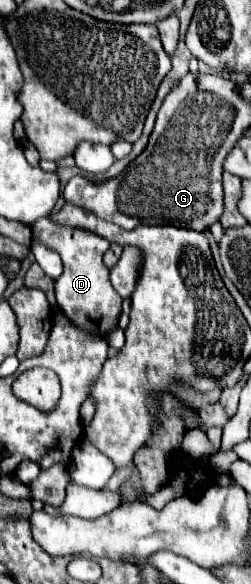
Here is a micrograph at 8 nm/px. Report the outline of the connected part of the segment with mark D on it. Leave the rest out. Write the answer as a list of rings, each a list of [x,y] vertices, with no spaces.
[[[47,217],[33,225],[33,233],[39,235],[43,243],[55,249],[63,259],[65,269],[61,277],[55,281],[55,297],[63,313],[73,323],[77,323],[87,331],[95,331],[99,335],[105,335],[107,331],[111,331],[119,321],[121,297],[117,295],[117,291],[113,291],[109,283],[109,269],[103,263],[103,253],[109,249],[109,241],[85,229],[65,227]]]

